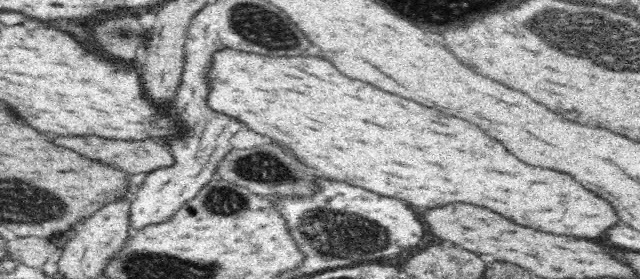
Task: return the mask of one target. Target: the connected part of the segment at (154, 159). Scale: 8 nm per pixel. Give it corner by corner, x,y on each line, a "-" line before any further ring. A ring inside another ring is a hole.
60,136
60,138
54,138
52,142
82,154
84,158
98,160
108,166
116,166
130,177
134,174
152,172
162,166
170,166
173,162
172,153
165,144
162,146
162,142
150,142
150,140
124,142
124,140
108,140
108,138
100,138
100,136

